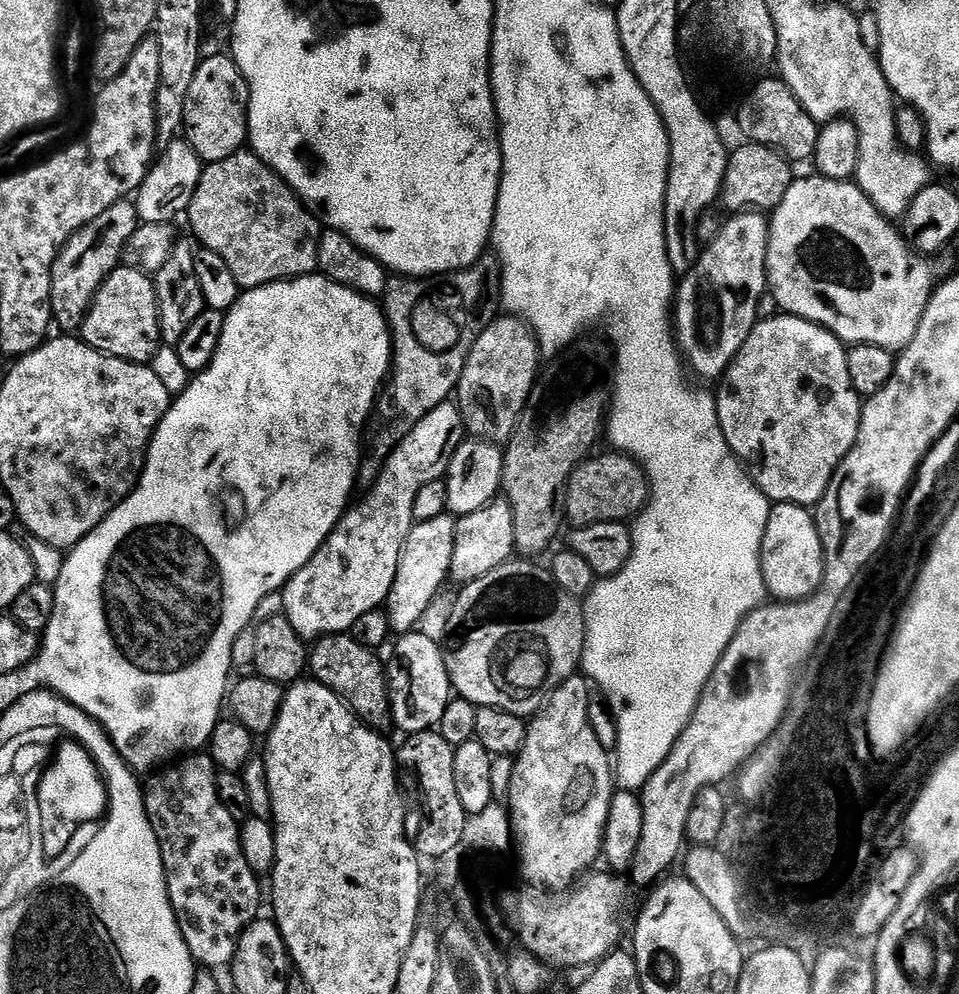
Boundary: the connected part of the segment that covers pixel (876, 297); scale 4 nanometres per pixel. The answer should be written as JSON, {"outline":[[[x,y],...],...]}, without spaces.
{"outline":[[[811,174],[812,176],[804,176],[801,178],[793,179],[792,184],[786,190],[786,194],[783,198],[781,198],[780,203],[776,205],[774,211],[771,213],[770,219],[768,221],[768,252],[765,254],[765,266],[767,268],[767,287],[770,289],[770,292],[777,300],[779,307],[783,309],[787,315],[797,316],[798,318],[802,318],[803,320],[808,320],[811,324],[821,324],[822,327],[827,328],[829,332],[833,332],[835,336],[842,341],[845,345],[851,346],[854,344],[873,344],[874,346],[878,346],[879,348],[885,348],[886,351],[899,354],[903,352],[904,348],[911,342],[911,340],[915,336],[915,332],[918,330],[919,320],[923,316],[923,311],[927,306],[927,302],[932,296],[933,289],[936,288],[938,284],[938,277],[936,278],[936,272],[932,269],[932,264],[927,255],[921,254],[916,249],[912,247],[911,244],[905,240],[904,236],[901,235],[901,229],[897,227],[895,223],[891,219],[883,216],[879,210],[877,210],[870,202],[870,198],[863,193],[863,190],[859,188],[859,186],[853,182],[851,179],[846,180],[831,180],[828,177],[824,177],[819,174]]]}

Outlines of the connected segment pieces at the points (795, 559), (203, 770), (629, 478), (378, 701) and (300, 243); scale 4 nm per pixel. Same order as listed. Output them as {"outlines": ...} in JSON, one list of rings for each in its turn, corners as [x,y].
{"outlines":[[[[803,504],[771,505],[764,541],[760,544],[760,573],[764,576],[764,586],[769,593],[772,592],[777,601],[791,602],[809,596],[819,587],[824,575],[824,547],[820,542],[820,535],[816,529],[813,513]]],[[[188,754],[153,771],[142,784],[142,812],[150,822],[160,847],[168,897],[176,912],[179,929],[193,959],[206,968],[227,967],[232,962],[237,939],[244,927],[257,917],[260,904],[260,884],[256,881],[259,879],[244,857],[240,845],[241,825],[232,817],[233,809],[219,800],[217,773],[218,768],[210,755]]],[[[608,450],[605,456],[595,456],[575,465],[570,473],[572,497],[568,500],[569,514],[576,519],[577,525],[597,524],[603,520],[620,522],[633,517],[643,507],[648,493],[639,464],[615,450]]],[[[335,634],[319,637],[310,648],[310,672],[315,679],[332,692],[337,692],[340,699],[369,726],[388,724],[388,682],[386,668],[375,656],[369,645],[356,640],[351,634]]],[[[241,150],[233,156],[203,165],[200,181],[186,209],[187,216],[193,234],[200,239],[199,243],[226,261],[230,274],[234,274],[241,289],[257,288],[275,280],[289,280],[293,276],[310,276],[317,271],[317,217],[291,186],[251,150]]]]}

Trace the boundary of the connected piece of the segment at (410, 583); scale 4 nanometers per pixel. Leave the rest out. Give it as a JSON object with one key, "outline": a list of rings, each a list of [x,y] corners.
{"outline":[[[440,513],[428,520],[417,521],[404,536],[399,550],[398,562],[391,588],[384,601],[384,610],[389,629],[396,634],[411,631],[427,610],[440,584],[446,579],[454,541],[455,519],[447,513]]]}

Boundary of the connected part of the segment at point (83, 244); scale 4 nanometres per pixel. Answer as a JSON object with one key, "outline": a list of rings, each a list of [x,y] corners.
{"outline":[[[123,198],[114,206],[90,221],[90,223],[77,229],[62,246],[52,266],[52,315],[57,325],[65,321],[74,324],[83,321],[84,313],[91,304],[92,297],[101,287],[105,278],[115,269],[122,258],[127,242],[140,225],[135,203]]]}

